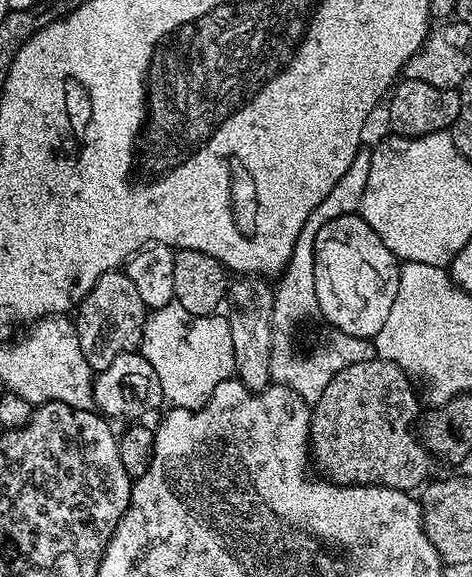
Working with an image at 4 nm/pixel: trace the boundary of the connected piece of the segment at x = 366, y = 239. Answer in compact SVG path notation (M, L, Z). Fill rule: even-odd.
M358 213L329 220L315 241L313 276L317 276L318 313L340 334L374 340L393 309L400 265L385 240Z

